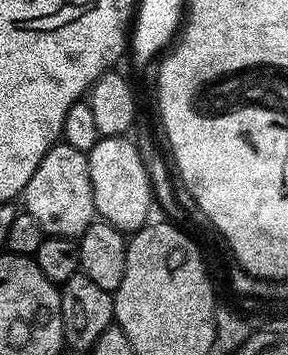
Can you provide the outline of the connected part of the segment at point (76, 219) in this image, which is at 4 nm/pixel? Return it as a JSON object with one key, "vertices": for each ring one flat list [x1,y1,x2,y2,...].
{"vertices":[[63,141,54,143,43,161,39,161,35,173,31,173,31,181,27,181,23,192,24,199,24,214,35,217,46,236,58,235,68,239,80,237,94,223,97,215,88,154]]}

